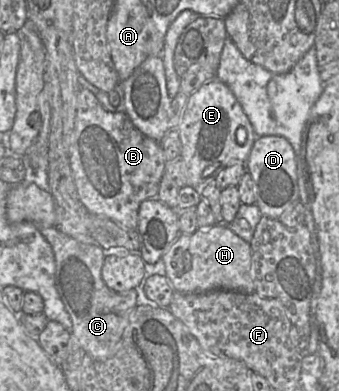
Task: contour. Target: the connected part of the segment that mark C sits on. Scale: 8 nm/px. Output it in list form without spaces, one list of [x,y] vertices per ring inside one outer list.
[[[36,226],[54,254],[55,284],[72,322],[71,335],[95,363],[105,362],[121,344],[129,314],[137,306],[136,289],[117,293],[105,284],[101,275],[105,255],[98,244],[81,243],[54,226]]]

